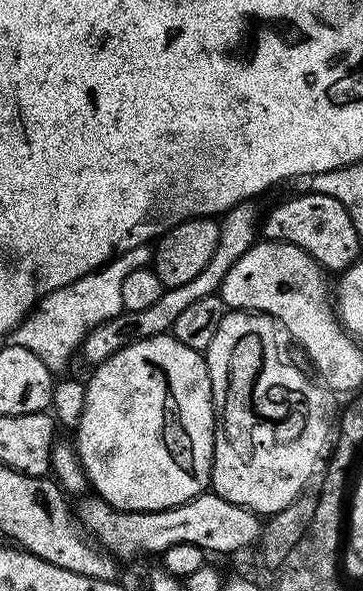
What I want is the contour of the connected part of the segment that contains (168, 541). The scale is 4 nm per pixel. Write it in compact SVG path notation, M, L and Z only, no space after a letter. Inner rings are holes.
M204 492L198 494L196 498L191 498L183 502L180 506L173 506L170 510L140 510L138 512L128 512L126 510L117 510L104 502L98 496L84 497L83 503L77 508L77 521L84 531L106 553L114 556L116 559L135 558L138 554L156 554L162 555L169 548L177 544L191 544L199 546L204 552L212 550L215 554L235 554L238 550L243 550L246 546L253 547L260 541L261 518L254 510L246 510L243 506L233 504L225 500L220 494L214 492Z

